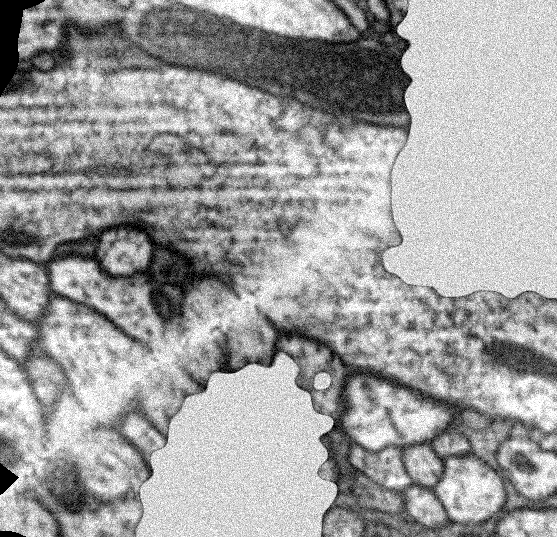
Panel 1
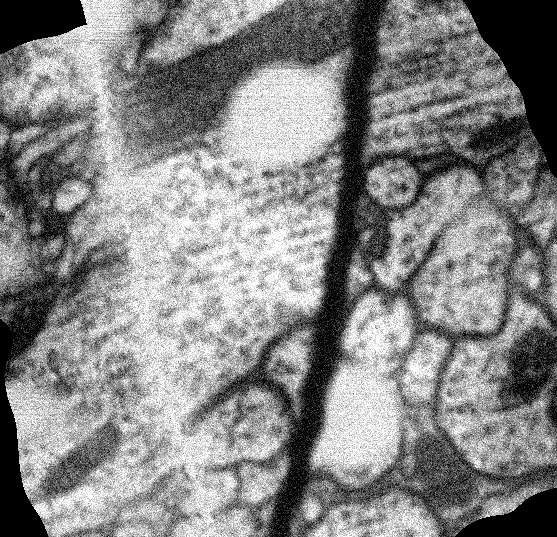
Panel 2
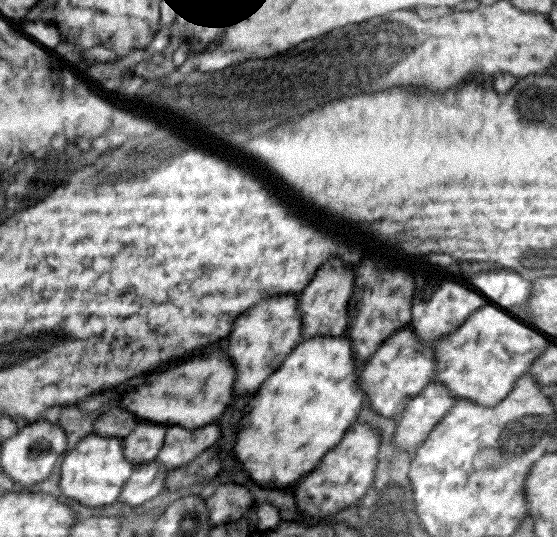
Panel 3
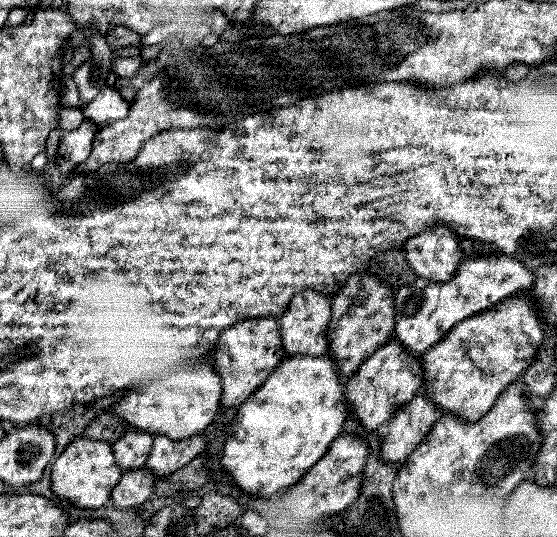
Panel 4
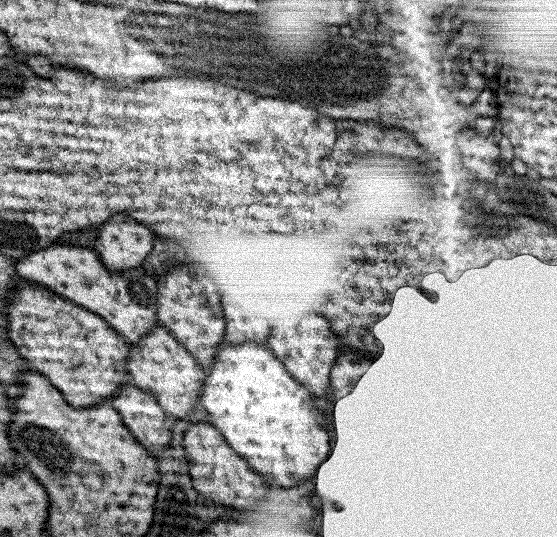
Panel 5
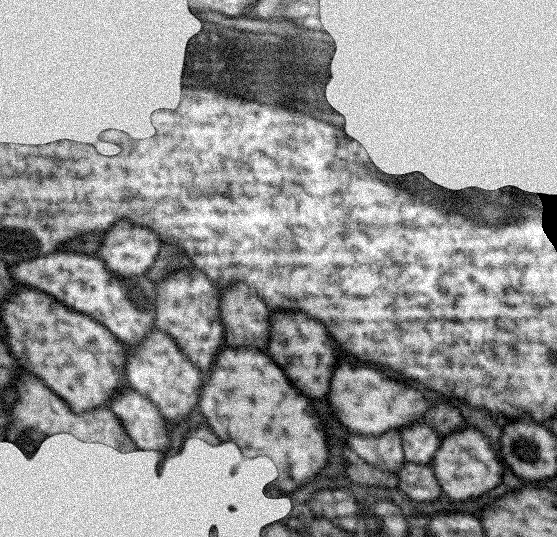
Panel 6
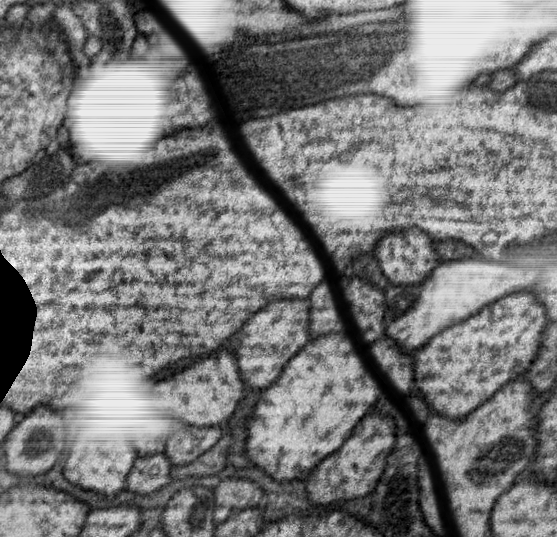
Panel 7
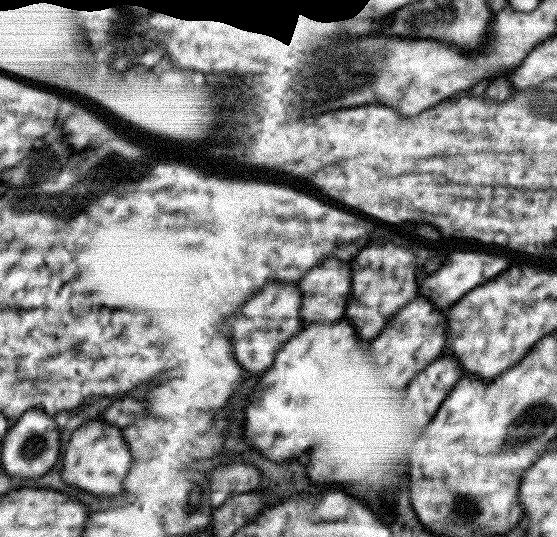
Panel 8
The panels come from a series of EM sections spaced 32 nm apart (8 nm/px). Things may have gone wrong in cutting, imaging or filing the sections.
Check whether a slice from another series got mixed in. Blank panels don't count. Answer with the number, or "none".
none

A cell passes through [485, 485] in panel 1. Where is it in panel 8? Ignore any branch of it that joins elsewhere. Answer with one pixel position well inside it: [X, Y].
[98, 458]

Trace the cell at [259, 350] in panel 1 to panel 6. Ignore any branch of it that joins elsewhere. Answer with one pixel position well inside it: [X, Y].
[245, 317]

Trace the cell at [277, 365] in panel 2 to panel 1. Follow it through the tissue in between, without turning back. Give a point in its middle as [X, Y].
[311, 369]

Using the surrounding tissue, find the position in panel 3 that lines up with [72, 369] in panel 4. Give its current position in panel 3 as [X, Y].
[86, 359]

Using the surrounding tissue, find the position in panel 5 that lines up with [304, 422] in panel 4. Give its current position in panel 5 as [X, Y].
[250, 414]

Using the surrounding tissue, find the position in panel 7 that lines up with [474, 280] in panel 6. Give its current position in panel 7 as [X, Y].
[98, 271]

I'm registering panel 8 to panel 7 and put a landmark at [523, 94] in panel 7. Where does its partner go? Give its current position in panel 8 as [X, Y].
[524, 100]

